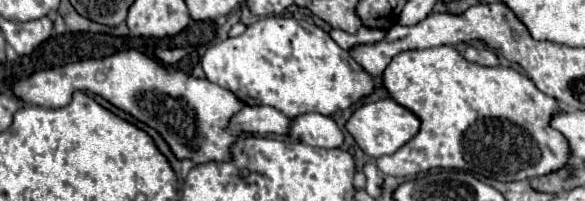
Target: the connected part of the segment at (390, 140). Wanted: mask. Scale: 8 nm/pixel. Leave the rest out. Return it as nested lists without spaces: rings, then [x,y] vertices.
[[[392,98],[362,104],[360,108],[356,108],[352,112],[352,116],[346,122],[346,130],[352,134],[356,144],[362,148],[364,154],[368,154],[372,158],[394,154],[412,136],[416,136],[418,128],[420,128],[420,120],[410,110],[406,110],[404,106],[396,104]]]

